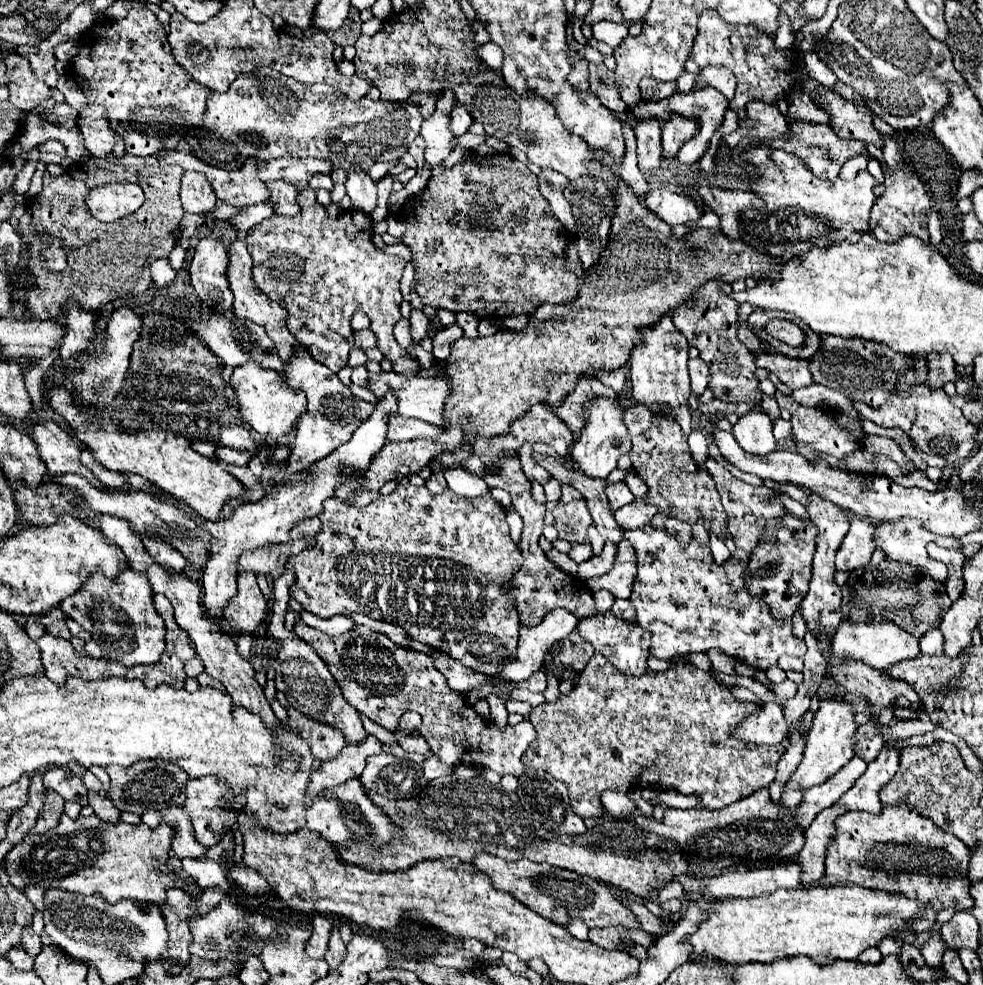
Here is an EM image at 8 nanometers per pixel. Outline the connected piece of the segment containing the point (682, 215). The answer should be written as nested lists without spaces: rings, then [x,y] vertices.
[[[667,189],[649,191],[645,205],[649,205],[663,221],[669,221],[669,225],[699,221],[703,217],[703,209],[695,201]]]

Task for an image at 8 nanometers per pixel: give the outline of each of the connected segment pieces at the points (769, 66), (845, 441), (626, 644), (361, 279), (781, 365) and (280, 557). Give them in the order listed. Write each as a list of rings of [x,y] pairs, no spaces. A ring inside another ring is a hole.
[[[705,11],[699,17],[699,33],[695,37],[693,49],[691,49],[691,59],[699,67],[707,65],[717,65],[717,67],[727,67],[733,71],[737,79],[737,93],[729,107],[737,113],[739,119],[745,115],[745,105],[752,100],[761,100],[766,104],[775,105],[780,97],[786,97],[794,89],[797,89],[797,80],[792,71],[779,70],[776,65],[784,67],[795,66],[795,61],[788,60],[787,51],[791,49],[777,49],[775,47],[775,37],[761,33],[753,25],[731,25],[727,21],[721,21],[719,13],[715,11]]]
[[[777,393],[777,403],[783,409],[789,409],[791,413],[791,423],[793,423],[793,435],[797,441],[797,451],[805,457],[805,459],[815,459],[817,453],[827,453],[833,457],[843,459],[843,455],[857,451],[863,447],[863,439],[865,439],[865,431],[861,429],[859,421],[851,419],[850,416],[836,412],[831,415],[819,407],[801,407],[799,403],[795,403],[791,397]]]
[[[599,613],[599,617],[585,617],[577,625],[577,633],[593,645],[597,653],[601,653],[611,665],[615,665],[623,675],[641,675],[647,671],[647,657],[649,657],[649,633],[637,629],[637,625],[623,621],[615,615]]]
[[[311,187],[301,191],[301,213],[293,217],[283,215],[271,215],[269,219],[261,221],[247,233],[247,249],[253,259],[253,281],[255,285],[273,301],[277,301],[283,309],[289,311],[287,325],[289,331],[305,345],[311,355],[327,365],[333,373],[339,373],[347,365],[347,355],[353,341],[353,327],[351,317],[357,311],[365,311],[369,319],[373,321],[373,329],[377,335],[377,347],[381,347],[381,353],[393,363],[393,371],[413,377],[419,371],[419,363],[405,353],[399,343],[393,337],[393,327],[401,319],[401,291],[399,291],[399,279],[405,267],[405,259],[397,255],[389,255],[373,245],[373,221],[367,213],[347,209],[337,217],[331,217],[327,209],[317,203],[315,191]]]
[[[771,353],[771,355],[757,355],[757,367],[763,367],[775,373],[791,391],[813,385],[813,375],[809,371],[809,359],[791,359],[787,355]]]
[[[297,539],[281,545],[267,545],[265,549],[257,549],[257,553],[243,553],[239,557],[239,571],[251,571],[255,575],[265,575],[273,579],[273,575],[279,575],[285,571],[285,563],[289,561],[291,555],[297,555],[308,547],[308,543]]]

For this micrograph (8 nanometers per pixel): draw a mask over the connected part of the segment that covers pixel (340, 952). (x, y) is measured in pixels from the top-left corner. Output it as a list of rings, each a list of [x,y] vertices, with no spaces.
[[[335,927],[333,933],[331,933],[329,949],[327,949],[327,953],[325,953],[325,959],[327,959],[327,963],[329,963],[331,969],[339,967],[341,961],[345,959],[345,943],[341,941],[341,937],[339,937],[339,929],[337,929],[337,927]]]

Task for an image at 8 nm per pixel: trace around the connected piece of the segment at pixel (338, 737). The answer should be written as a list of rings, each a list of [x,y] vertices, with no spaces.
[[[287,707],[289,711],[289,725],[291,729],[297,729],[301,735],[305,735],[305,741],[309,741],[313,755],[321,757],[321,761],[335,759],[345,747],[345,733],[341,729],[335,729],[331,725],[325,725],[317,719],[305,717],[293,707]]]

